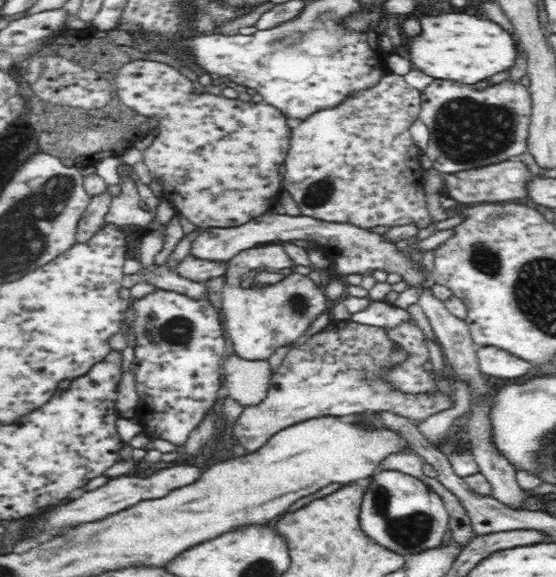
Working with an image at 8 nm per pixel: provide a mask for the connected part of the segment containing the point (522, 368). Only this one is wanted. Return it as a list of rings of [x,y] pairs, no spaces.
[[[483,346],[476,348],[479,368],[482,374],[501,378],[501,380],[515,380],[533,370],[529,362],[521,361],[513,357],[506,350],[494,348],[494,346]]]

